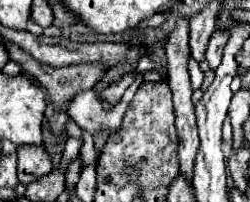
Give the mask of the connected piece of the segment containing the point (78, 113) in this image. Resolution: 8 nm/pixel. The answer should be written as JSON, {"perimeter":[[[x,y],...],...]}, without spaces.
{"perimeter":[[[140,73],[133,84],[125,91],[121,103],[111,109],[111,111],[105,111],[101,109],[101,103],[97,101],[95,93],[91,89],[83,91],[83,93],[77,93],[69,105],[67,105],[67,113],[69,117],[75,119],[75,123],[81,127],[81,129],[87,129],[89,133],[95,133],[99,129],[107,129],[109,133],[115,133],[121,125],[121,119],[125,115],[125,109],[127,105],[131,103],[133,95],[135,95],[137,89],[143,82],[143,73]]]}

